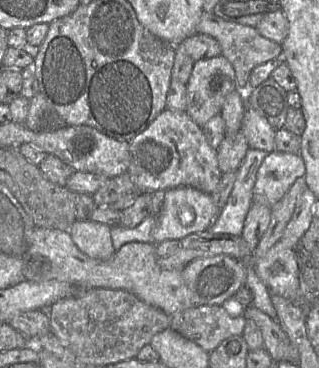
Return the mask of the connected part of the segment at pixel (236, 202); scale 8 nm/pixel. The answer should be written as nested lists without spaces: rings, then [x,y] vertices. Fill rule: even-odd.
[[[249,148],[237,170],[236,179],[225,206],[206,231],[213,233],[241,235],[247,213],[253,203],[253,189],[258,170],[268,155],[260,149]]]

